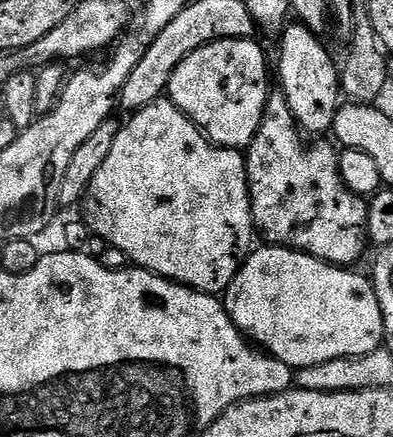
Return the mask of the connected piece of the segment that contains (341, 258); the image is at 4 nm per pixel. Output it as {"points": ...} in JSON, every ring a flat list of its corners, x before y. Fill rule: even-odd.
{"points":[[281,91,271,92,260,127,244,153,255,230,261,236,263,233,271,246,297,249,299,253,318,257,329,265,357,266,357,261,365,255,368,246,370,206,367,198,352,192,344,183,338,162,339,150,329,140,318,139,315,145,306,145,305,139,303,130,299,129,298,121,292,115,292,107,288,107,285,94]]}

